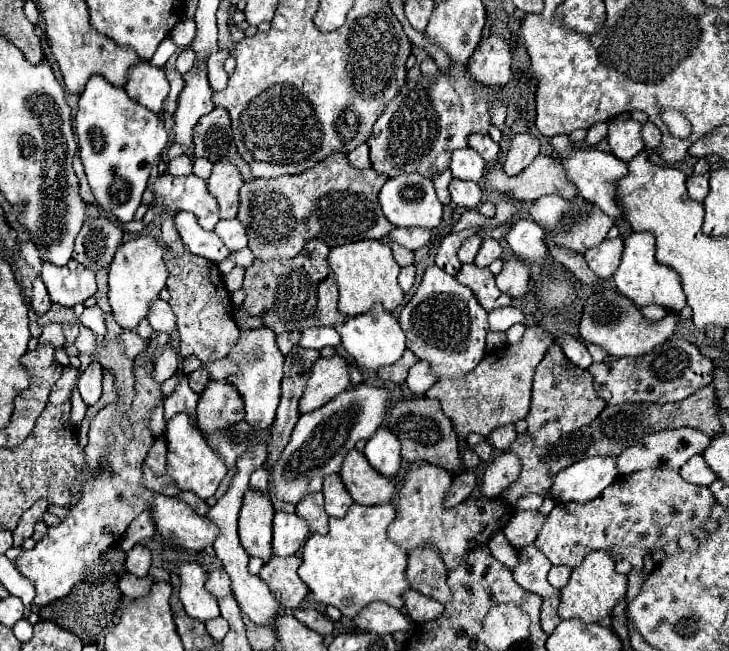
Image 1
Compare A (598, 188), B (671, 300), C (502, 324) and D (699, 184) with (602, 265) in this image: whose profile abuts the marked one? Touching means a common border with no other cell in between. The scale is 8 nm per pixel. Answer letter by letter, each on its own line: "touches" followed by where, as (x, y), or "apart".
A: apart
B: touches (621, 258)
C: apart
D: apart

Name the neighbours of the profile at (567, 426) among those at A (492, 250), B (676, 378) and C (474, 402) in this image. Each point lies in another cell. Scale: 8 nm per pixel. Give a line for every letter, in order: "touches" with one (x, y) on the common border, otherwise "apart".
A: apart
B: touches (594, 388)
C: touches (532, 379)

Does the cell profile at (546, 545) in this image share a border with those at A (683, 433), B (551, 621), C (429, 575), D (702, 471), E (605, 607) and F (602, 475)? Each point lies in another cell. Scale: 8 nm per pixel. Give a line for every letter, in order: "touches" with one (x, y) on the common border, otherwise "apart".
A: touches (649, 468)
B: apart
C: apart
D: touches (691, 482)
E: touches (609, 556)
F: touches (588, 500)

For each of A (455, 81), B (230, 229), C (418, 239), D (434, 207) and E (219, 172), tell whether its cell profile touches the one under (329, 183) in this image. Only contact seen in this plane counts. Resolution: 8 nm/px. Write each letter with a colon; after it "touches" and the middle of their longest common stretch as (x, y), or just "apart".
A: touches (379, 172)
B: touches (244, 229)
C: touches (388, 232)
D: touches (380, 204)
E: touches (239, 199)

